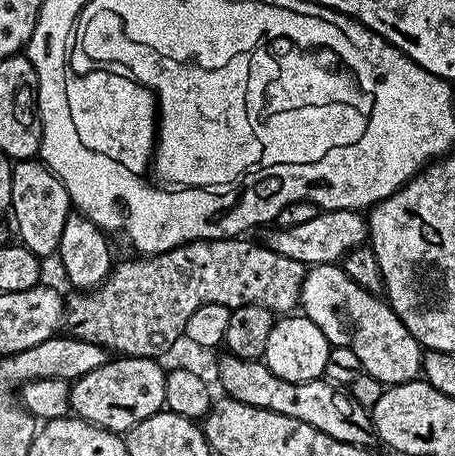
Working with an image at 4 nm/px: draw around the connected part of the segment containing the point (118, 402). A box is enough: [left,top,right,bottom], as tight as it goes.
[71,357,166,435]

